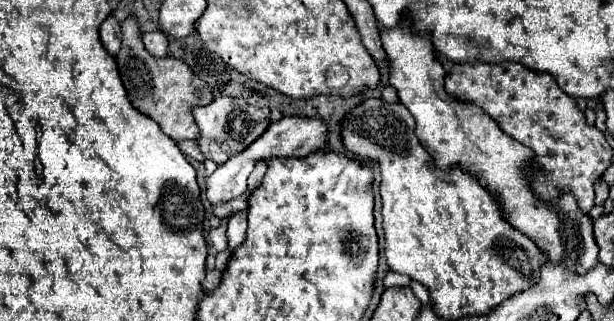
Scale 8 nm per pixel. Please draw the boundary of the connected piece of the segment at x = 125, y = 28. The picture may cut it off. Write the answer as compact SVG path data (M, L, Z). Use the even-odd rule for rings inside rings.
M128 17L122 23L122 49L116 55L116 63L130 103L140 113L152 117L176 143L184 139L198 139L198 127L190 109L196 105L208 105L212 101L212 89L198 75L194 75L194 71L182 59L162 61L148 55L142 45L142 31L136 17Z

